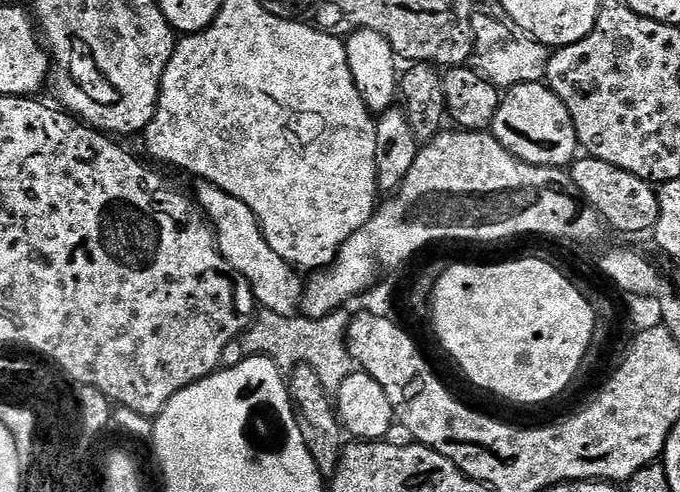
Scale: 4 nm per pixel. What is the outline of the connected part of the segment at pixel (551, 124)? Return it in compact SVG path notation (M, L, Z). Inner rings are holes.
M547 83L516 84L503 93L498 114L493 118L491 131L496 134L509 132L517 142L524 146L532 144L532 152L537 161L553 166L568 166L573 163L578 152L578 141L570 110L558 98L558 94Z

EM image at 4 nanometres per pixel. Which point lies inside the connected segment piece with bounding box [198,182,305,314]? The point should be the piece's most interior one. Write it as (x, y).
(277, 286)

